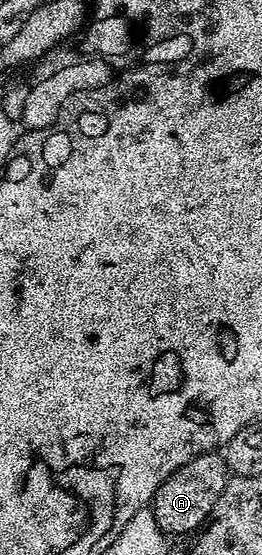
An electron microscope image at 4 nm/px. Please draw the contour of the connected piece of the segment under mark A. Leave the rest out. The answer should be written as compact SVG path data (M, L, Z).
M220 451L204 452L191 458L175 474L171 474L157 488L151 498L151 511L155 522L170 537L185 538L197 531L209 520L215 502L219 502L219 494L223 494L223 486L227 486L231 473L225 464L224 455Z

